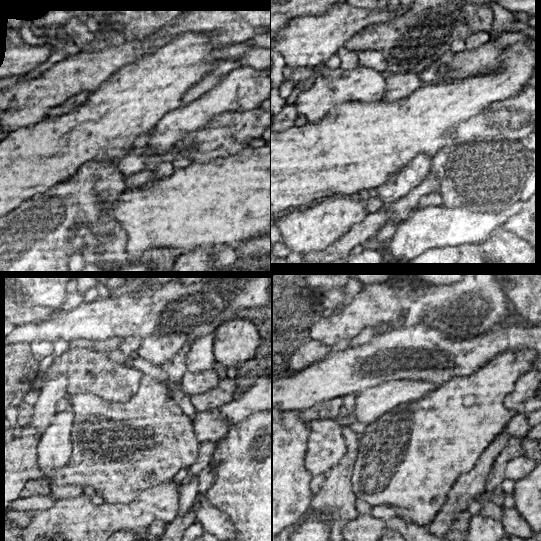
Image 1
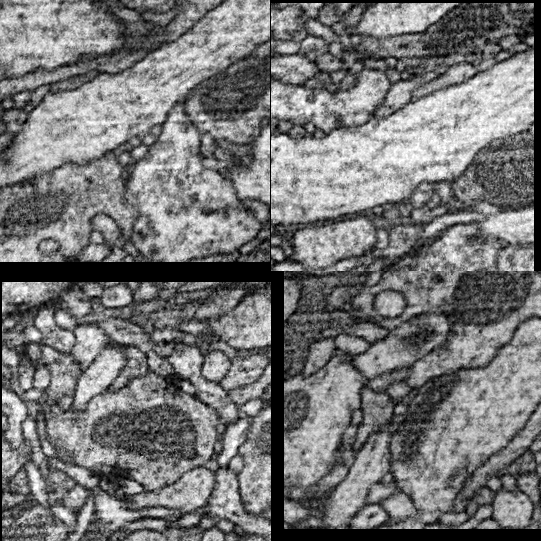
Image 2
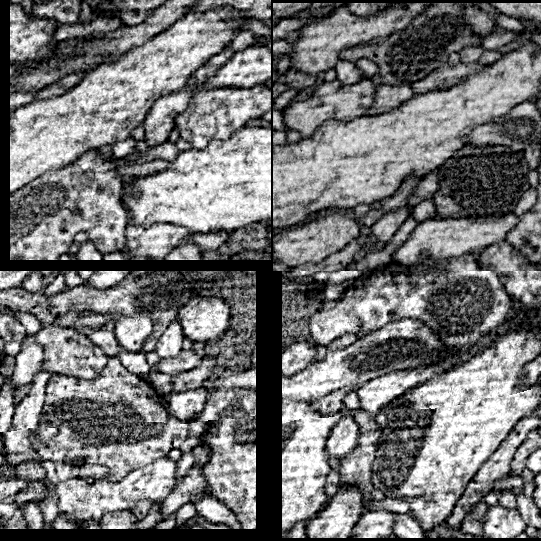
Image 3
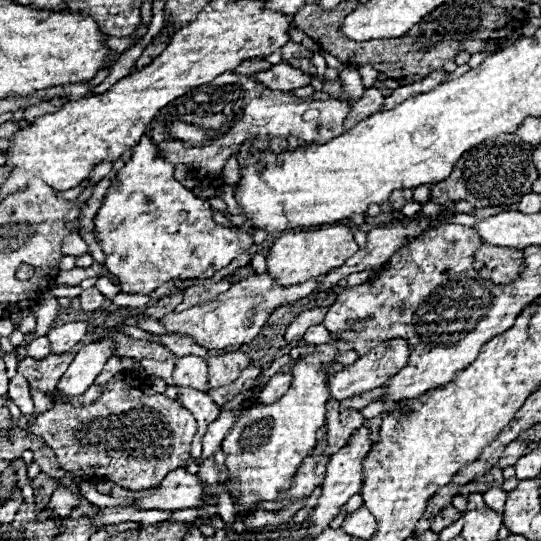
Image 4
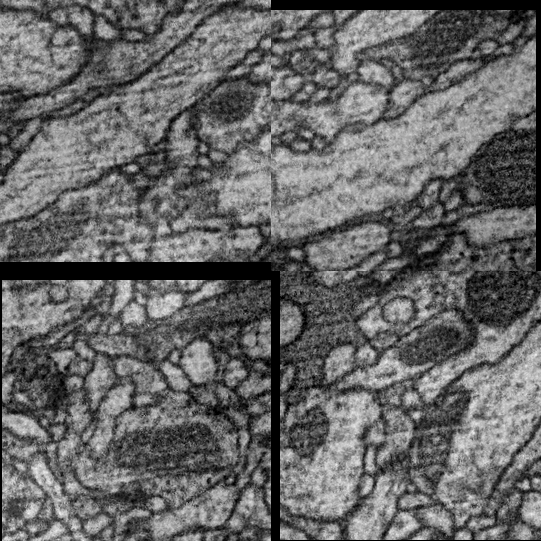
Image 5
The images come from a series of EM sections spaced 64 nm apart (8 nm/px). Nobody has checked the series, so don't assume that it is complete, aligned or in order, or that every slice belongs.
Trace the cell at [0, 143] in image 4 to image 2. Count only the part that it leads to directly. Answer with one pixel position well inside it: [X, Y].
[15, 117]

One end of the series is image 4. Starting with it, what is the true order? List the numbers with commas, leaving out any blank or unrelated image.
4, 2, 5, 3, 1

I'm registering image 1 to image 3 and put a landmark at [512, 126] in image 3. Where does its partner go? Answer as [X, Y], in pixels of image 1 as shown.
[515, 115]

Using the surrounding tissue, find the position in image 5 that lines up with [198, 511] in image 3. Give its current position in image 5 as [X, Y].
[254, 535]

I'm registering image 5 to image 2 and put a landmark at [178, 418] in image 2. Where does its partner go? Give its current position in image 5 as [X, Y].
[200, 433]

